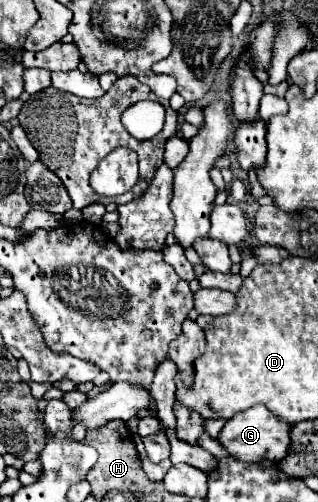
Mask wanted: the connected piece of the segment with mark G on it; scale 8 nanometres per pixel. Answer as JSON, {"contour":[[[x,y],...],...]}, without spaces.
{"contour":[[[252,406],[248,410],[242,410],[240,414],[234,414],[224,428],[220,430],[218,438],[220,446],[238,460],[244,462],[256,462],[260,458],[278,462],[280,458],[284,458],[288,454],[288,446],[290,446],[290,426],[282,420],[278,420],[266,406]]]}

